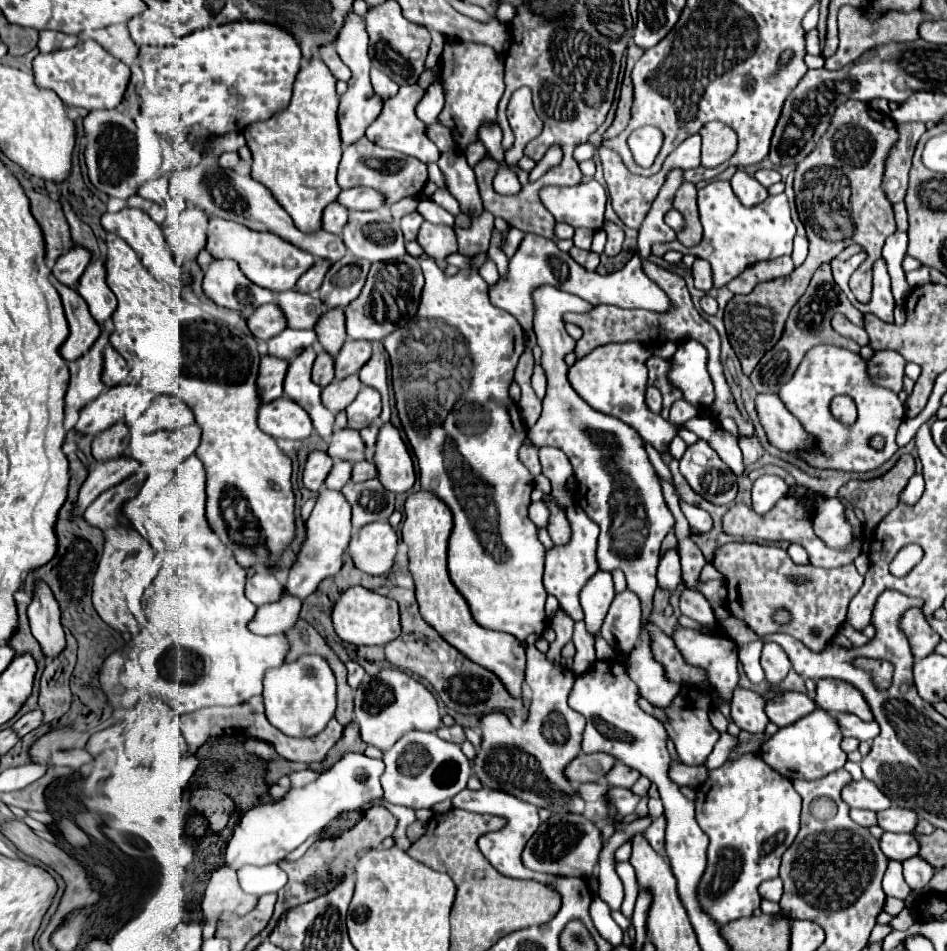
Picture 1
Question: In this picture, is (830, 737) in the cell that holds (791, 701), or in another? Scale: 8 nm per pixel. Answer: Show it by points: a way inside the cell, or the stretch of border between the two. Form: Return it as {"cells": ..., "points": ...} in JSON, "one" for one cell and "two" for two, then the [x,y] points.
{"cells":"two","points":[[779,729],[784,726],[790,726],[790,724],[805,718],[817,707]]}

